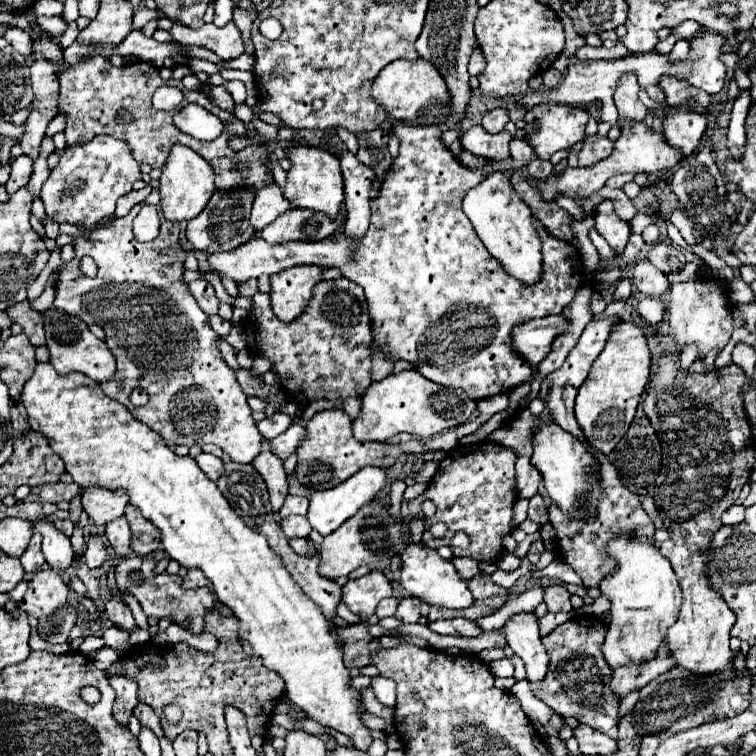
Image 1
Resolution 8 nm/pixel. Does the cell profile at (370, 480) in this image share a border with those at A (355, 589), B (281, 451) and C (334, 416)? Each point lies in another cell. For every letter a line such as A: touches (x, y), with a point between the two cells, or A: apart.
A: apart
B: apart
C: touches (351, 476)

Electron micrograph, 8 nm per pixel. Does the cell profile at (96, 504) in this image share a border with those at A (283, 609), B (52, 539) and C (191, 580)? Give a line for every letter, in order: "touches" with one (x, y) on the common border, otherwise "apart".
A: touches (110, 491)
B: apart
C: apart

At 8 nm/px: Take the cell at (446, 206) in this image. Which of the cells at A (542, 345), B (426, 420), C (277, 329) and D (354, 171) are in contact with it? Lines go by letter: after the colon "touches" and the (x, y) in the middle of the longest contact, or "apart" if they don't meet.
A: touches (523, 324)
B: touches (444, 385)
C: touches (366, 302)
D: touches (368, 226)

